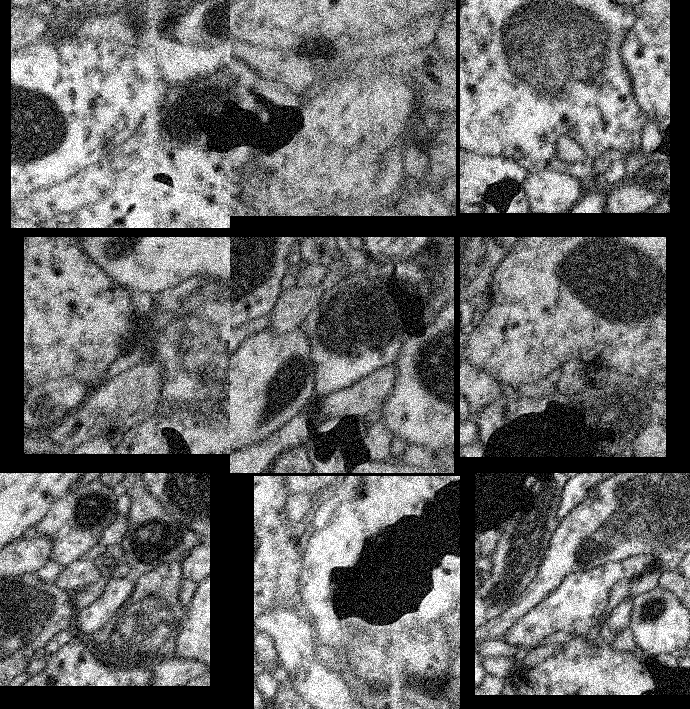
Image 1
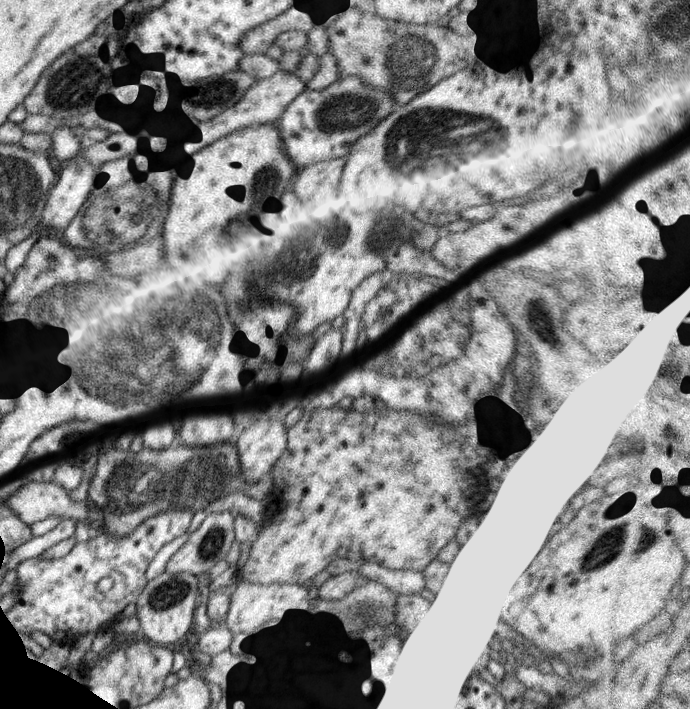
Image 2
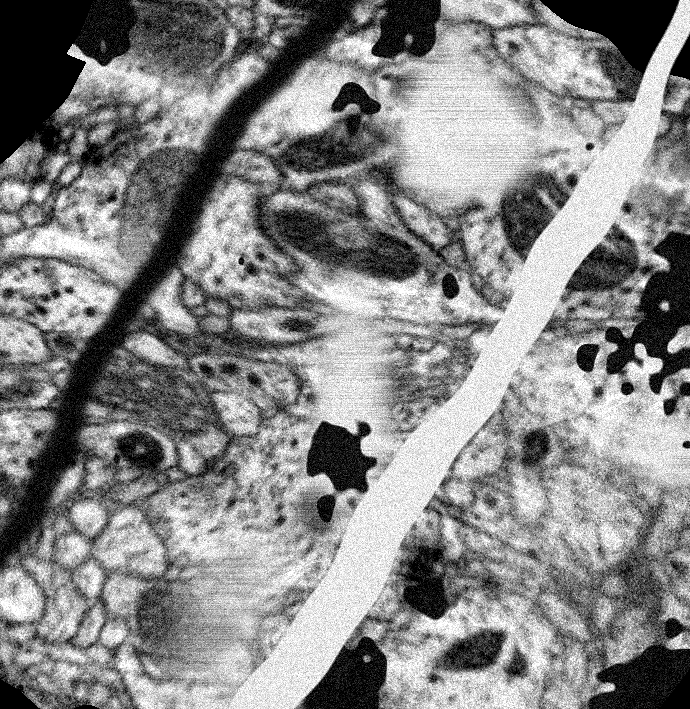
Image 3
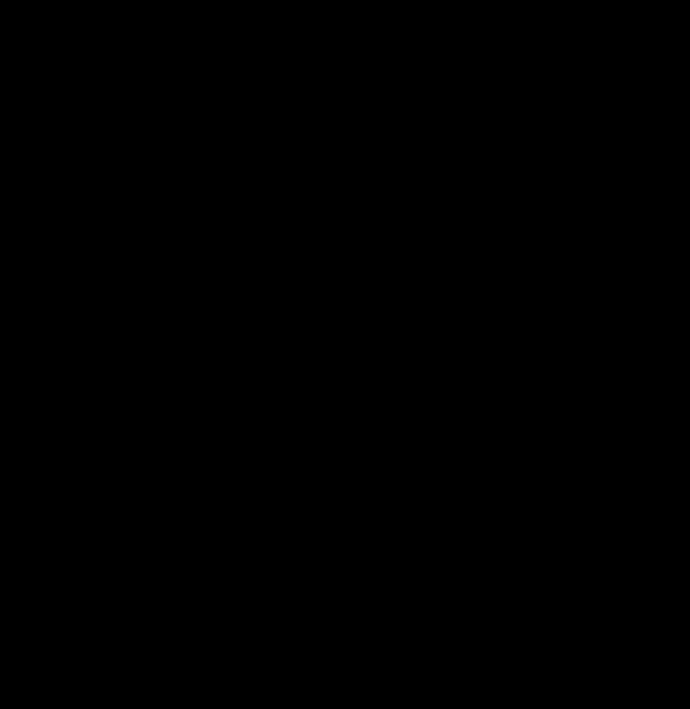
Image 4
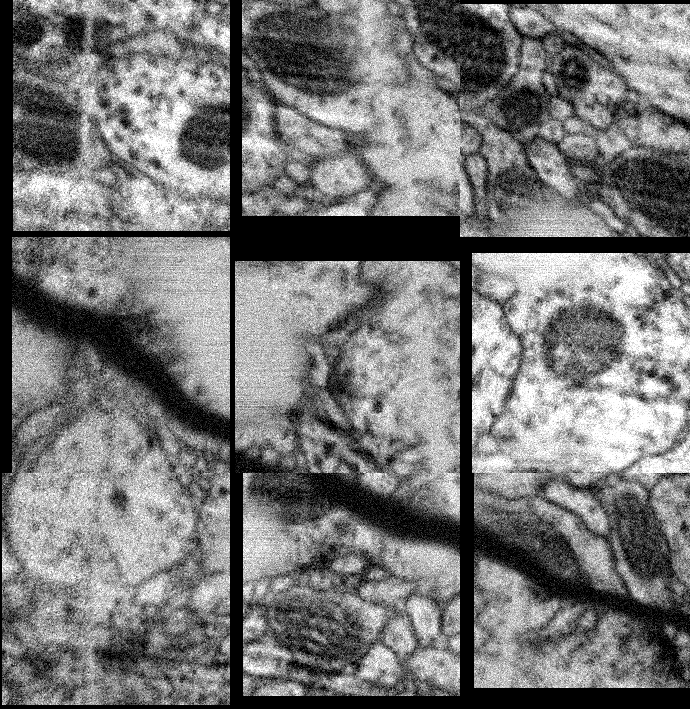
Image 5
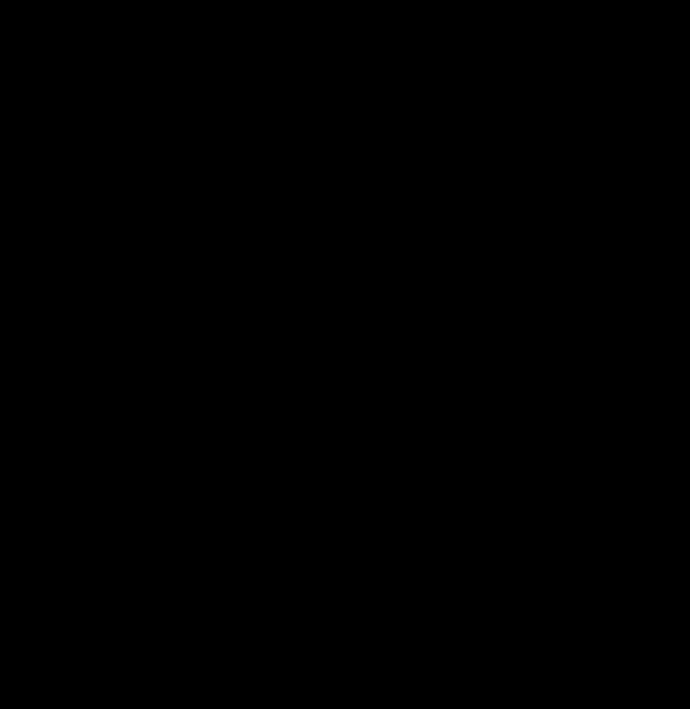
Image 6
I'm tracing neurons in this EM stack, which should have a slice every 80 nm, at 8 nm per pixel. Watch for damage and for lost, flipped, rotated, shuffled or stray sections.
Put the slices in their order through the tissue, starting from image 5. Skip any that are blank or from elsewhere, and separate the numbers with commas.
5, 1, 3, 2

